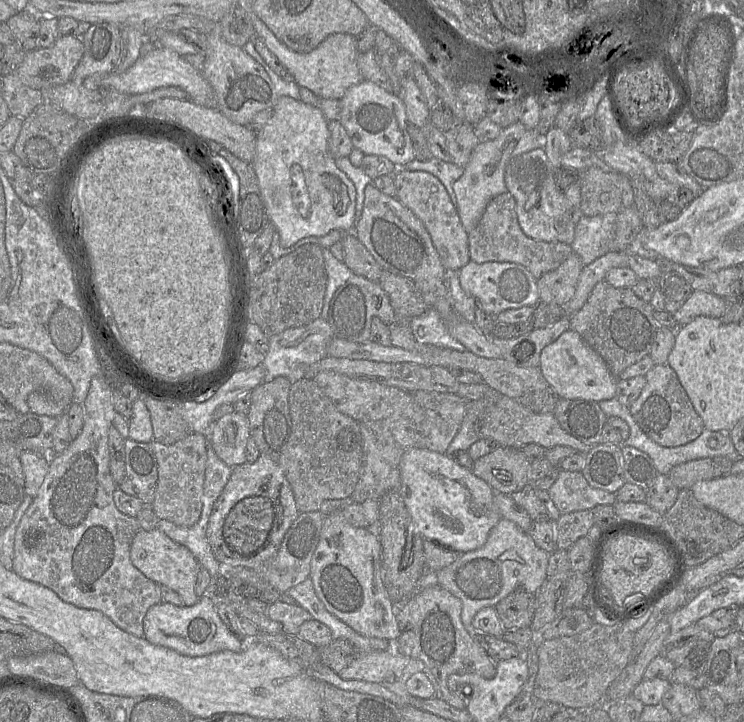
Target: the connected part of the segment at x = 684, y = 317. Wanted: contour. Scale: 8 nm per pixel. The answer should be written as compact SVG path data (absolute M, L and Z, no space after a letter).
M693 290L686 302L673 314L673 317L681 327L699 316L721 317L726 309L727 302L722 297L700 290Z

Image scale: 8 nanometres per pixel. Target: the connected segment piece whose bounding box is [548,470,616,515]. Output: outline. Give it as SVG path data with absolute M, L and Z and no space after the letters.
M560 470L548 493L561 515L616 502L615 493L593 488L580 471Z

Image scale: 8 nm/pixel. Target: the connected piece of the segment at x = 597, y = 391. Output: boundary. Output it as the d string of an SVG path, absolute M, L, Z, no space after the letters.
M571 329L543 348L539 369L560 399L592 400L598 403L615 397L617 379L611 374L602 357Z

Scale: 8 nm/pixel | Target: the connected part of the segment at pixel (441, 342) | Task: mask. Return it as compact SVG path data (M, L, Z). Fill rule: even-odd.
M429 307L422 315L413 317L409 322L409 327L413 330L418 343L461 352L467 350L450 335L446 323L434 308Z

